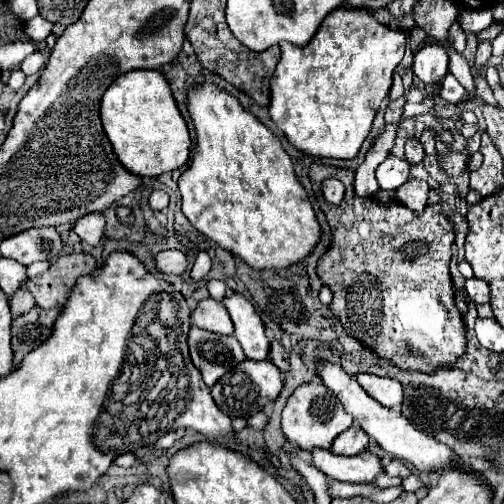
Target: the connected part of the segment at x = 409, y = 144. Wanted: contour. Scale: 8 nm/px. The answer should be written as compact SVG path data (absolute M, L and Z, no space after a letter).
M408 138L406 140L404 152L406 152L406 160L412 162L412 164L420 164L422 158L424 158L424 148L422 148L420 140L416 140L416 138Z

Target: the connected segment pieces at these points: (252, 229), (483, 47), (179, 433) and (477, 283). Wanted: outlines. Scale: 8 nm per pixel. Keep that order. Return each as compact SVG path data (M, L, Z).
M200 84L200 86L186 88L186 110L188 110L188 116L192 120L192 126L194 126L194 132L196 132L196 148L194 148L194 154L192 154L192 160L190 160L188 170L178 180L178 188L180 188L180 196L182 196L182 212L190 220L190 224L198 232L202 232L210 240L214 240L218 246L222 246L224 250L238 254L254 270L286 268L292 262L298 262L302 258L306 258L312 252L312 248L316 246L316 242L320 240L320 226L316 222L316 214L314 214L312 204L308 202L308 194L302 188L302 184L298 182L298 178L294 174L294 164L292 164L290 156L286 154L286 150L284 150L282 142L278 140L278 136L272 130L268 130L256 116L252 116L248 110L244 110L242 104L232 94L228 94L226 90L222 90L222 88L214 86L214 84Z
M484 40L478 44L478 54L476 54L476 66L480 68L488 58L492 57L492 46L490 46L490 40Z
M183 428L177 429L175 432L171 430L170 432L168 432L168 434L162 436L160 440L156 442L156 444L151 446L151 448L155 450L168 449L171 446L173 446L174 443L183 436L184 432L185 429Z
M478 278L466 280L466 292L476 304L486 304L490 300L488 298L490 296L490 286L484 280L478 280Z

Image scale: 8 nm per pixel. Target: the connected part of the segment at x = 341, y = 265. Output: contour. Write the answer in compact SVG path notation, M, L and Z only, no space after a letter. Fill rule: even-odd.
M326 164L310 166L310 182L316 200L326 214L332 230L332 240L324 256L318 260L318 278L324 286L332 288L334 300L330 304L332 314L344 324L344 330L362 340L362 344L376 354L392 362L402 370L416 372L436 372L436 368L454 368L456 360L466 352L466 326L456 308L456 296L450 276L452 244L456 240L454 222L442 210L442 206L428 206L422 216L414 214L410 208L392 200L388 206L372 196L356 196L352 188L354 172L348 168L334 168ZM324 178L336 178L346 186L344 200L334 206L322 198L320 184Z

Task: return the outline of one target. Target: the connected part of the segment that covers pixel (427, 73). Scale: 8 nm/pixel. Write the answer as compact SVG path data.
M426 44L414 54L412 72L424 84L436 84L448 74L448 54L440 44Z

